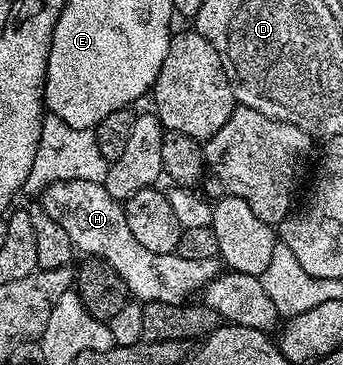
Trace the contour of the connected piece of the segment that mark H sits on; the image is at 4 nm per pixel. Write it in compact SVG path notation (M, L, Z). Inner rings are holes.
M74 179L52 183L42 190L40 200L40 208L64 227L75 250L86 257L101 257L106 261L108 267L124 279L127 294L139 302L181 305L189 302L193 293L194 296L201 294L220 272L215 259L184 259L178 252L156 255L156 251L148 251L136 243L136 235L132 235L132 227L128 227L123 202L110 196L103 182Z

